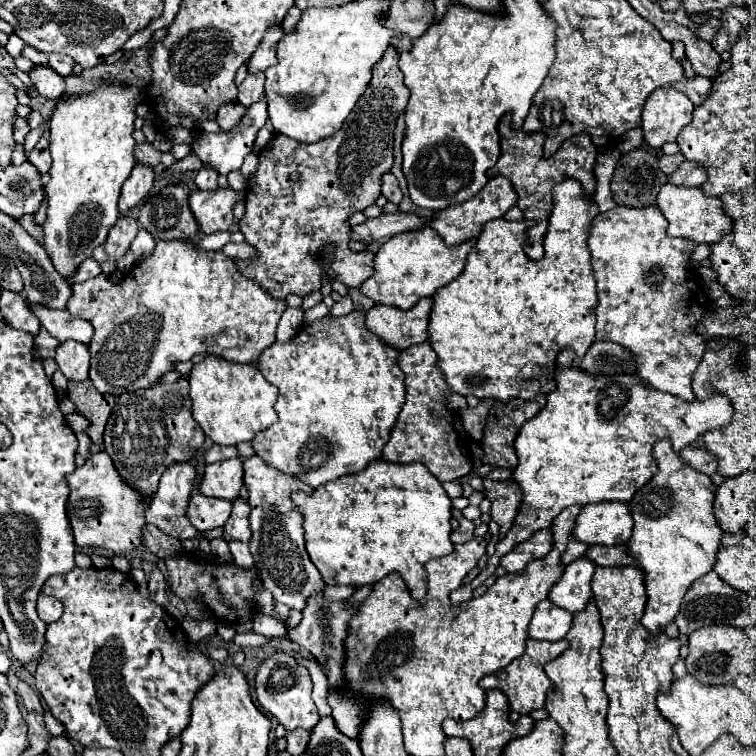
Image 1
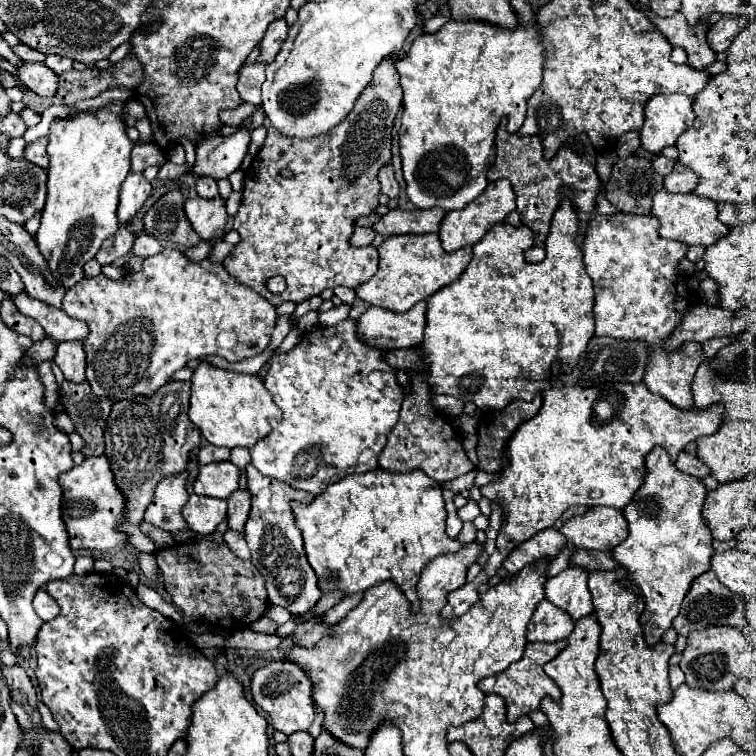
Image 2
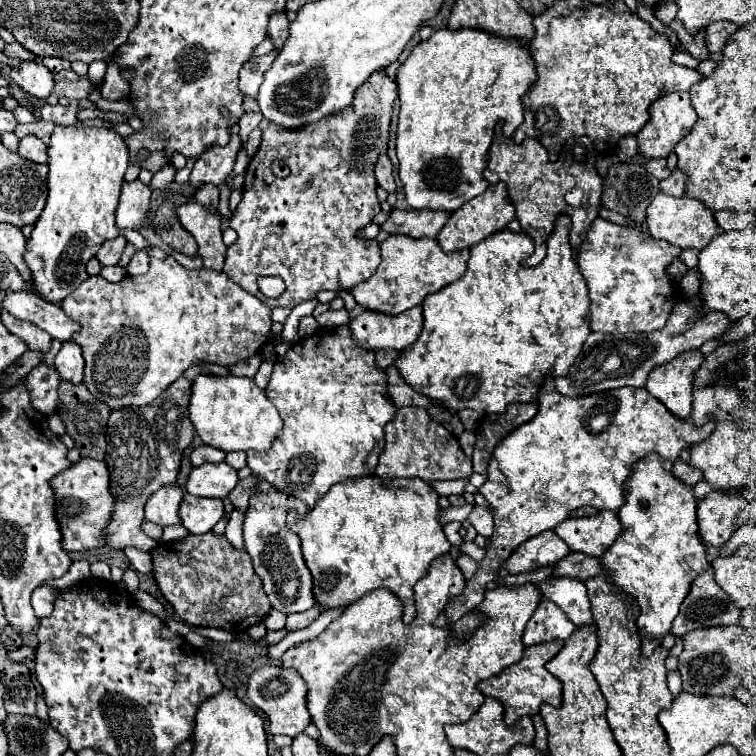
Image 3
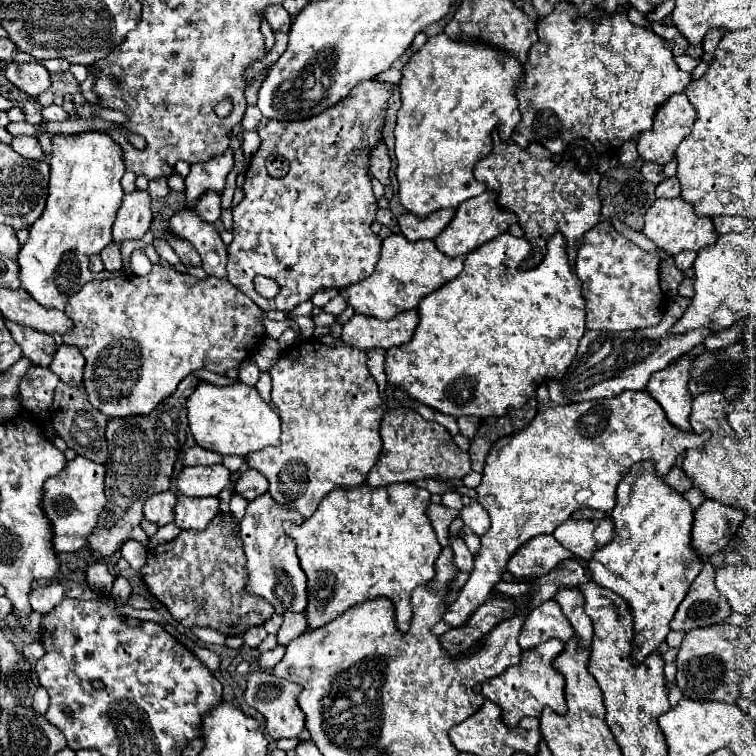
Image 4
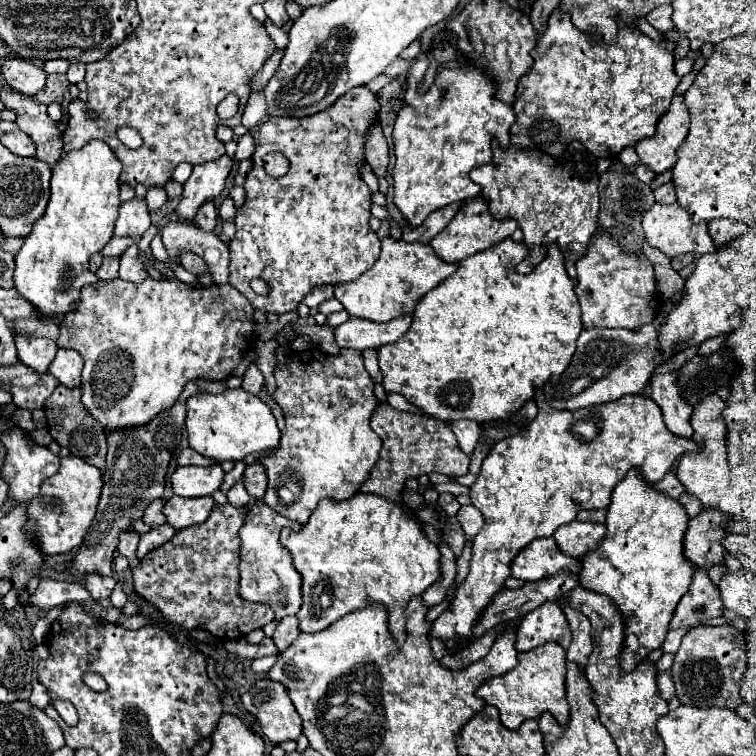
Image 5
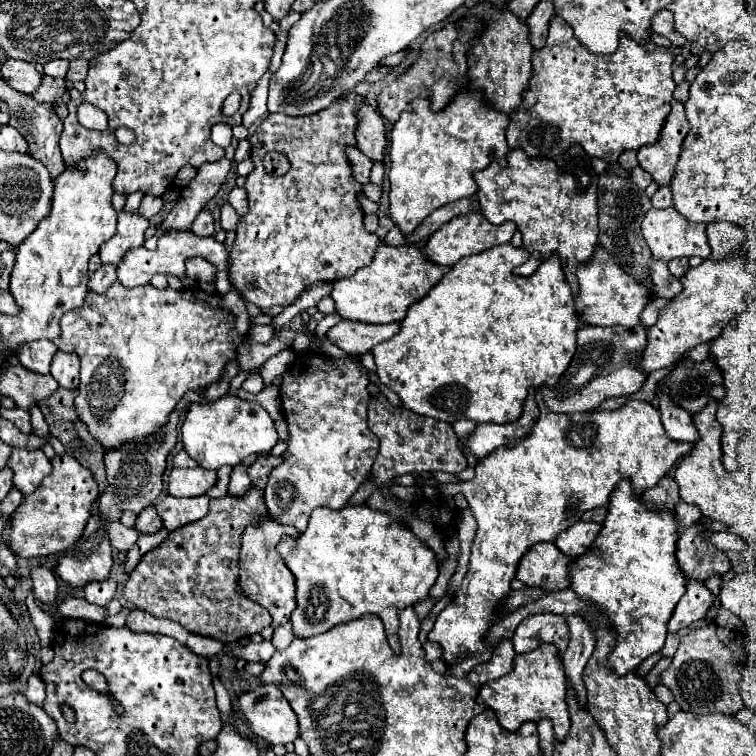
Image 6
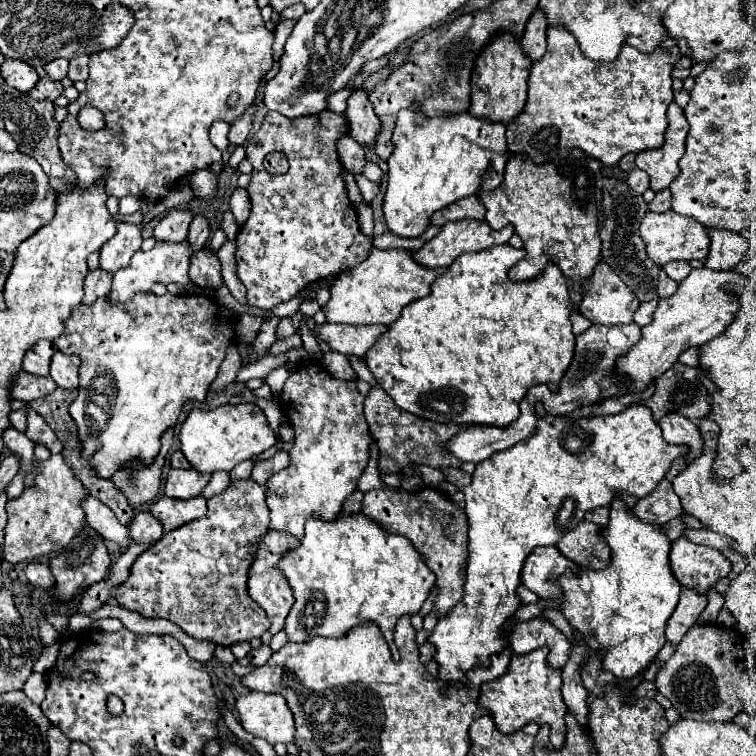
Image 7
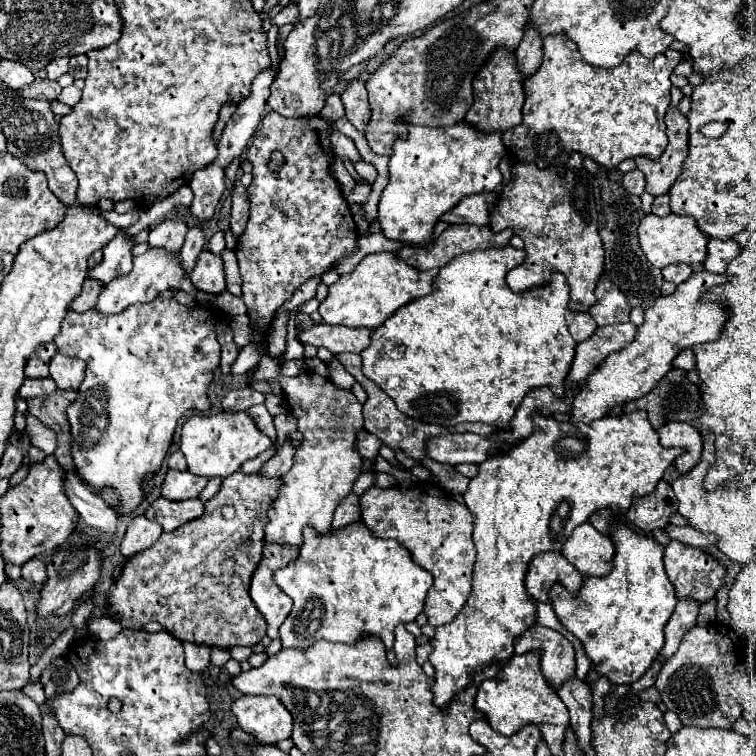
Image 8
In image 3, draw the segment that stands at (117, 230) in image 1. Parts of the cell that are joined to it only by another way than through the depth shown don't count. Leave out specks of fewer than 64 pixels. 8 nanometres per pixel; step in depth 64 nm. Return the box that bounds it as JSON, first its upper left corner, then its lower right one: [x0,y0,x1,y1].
[96,236,126,266]

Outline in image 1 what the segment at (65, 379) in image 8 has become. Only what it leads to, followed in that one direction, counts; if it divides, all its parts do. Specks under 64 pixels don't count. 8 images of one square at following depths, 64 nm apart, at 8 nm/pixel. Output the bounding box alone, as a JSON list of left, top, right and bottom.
[54,340,90,382]

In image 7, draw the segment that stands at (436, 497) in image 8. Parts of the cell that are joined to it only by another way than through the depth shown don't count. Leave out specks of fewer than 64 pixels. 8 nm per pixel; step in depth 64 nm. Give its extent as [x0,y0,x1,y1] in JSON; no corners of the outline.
[362,488,468,618]

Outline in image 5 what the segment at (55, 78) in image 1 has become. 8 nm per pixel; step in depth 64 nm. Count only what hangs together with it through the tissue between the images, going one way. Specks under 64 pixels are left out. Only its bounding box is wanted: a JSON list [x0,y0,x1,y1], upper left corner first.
[2,58,46,96]

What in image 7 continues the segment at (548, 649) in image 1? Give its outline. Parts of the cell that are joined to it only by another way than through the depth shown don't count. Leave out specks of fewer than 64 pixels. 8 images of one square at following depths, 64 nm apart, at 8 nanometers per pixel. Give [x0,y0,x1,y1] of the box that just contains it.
[478,648,568,750]

